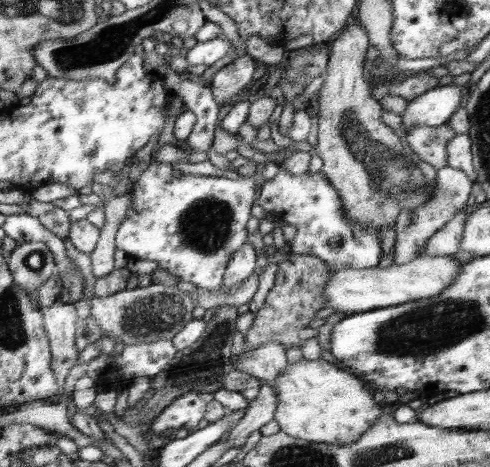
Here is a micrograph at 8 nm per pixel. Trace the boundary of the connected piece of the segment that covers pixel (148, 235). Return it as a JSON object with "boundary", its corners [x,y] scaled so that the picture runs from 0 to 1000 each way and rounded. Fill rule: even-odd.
{"boundary":[[[308,343],[300,362],[280,381],[280,388],[271,392],[269,424],[271,433],[267,437],[267,450],[259,458],[259,467],[251,471],[251,478],[243,482],[243,493],[239,493],[235,505],[235,527],[243,535],[251,535],[259,544],[261,552],[282,555],[282,557],[308,557],[320,561],[324,576],[339,578],[353,591],[361,593],[365,602],[388,604],[396,608],[398,615],[406,619],[427,621],[427,623],[447,623],[453,621],[453,612],[459,608],[461,576],[467,561],[473,557],[478,546],[486,542],[490,533],[504,518],[504,471],[512,467],[508,450],[512,441],[520,437],[520,385],[514,377],[496,377],[488,383],[476,385],[461,379],[441,379],[441,377],[416,377],[416,375],[388,375],[369,373],[365,381],[353,375],[351,355],[341,349],[320,347]]]}

